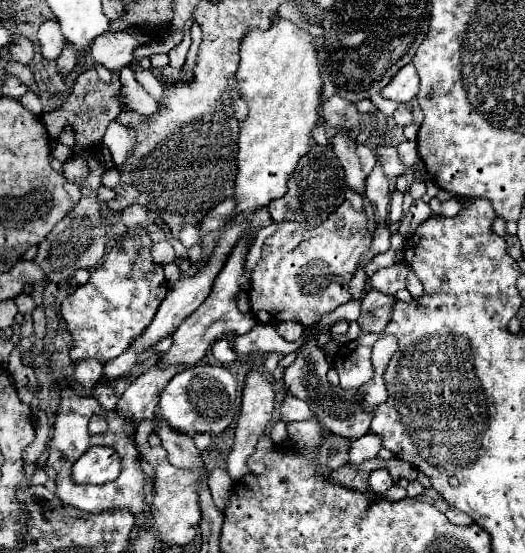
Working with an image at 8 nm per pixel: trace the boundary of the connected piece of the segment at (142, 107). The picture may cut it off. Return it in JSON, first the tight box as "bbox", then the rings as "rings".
{"bbox":[118,67,158,115],"rings":[[[124,67],[120,71],[122,75],[122,91],[118,95],[118,101],[122,107],[136,111],[140,115],[152,115],[158,109],[158,103],[152,95],[146,93],[146,89],[134,79],[134,73],[130,67]]]}

